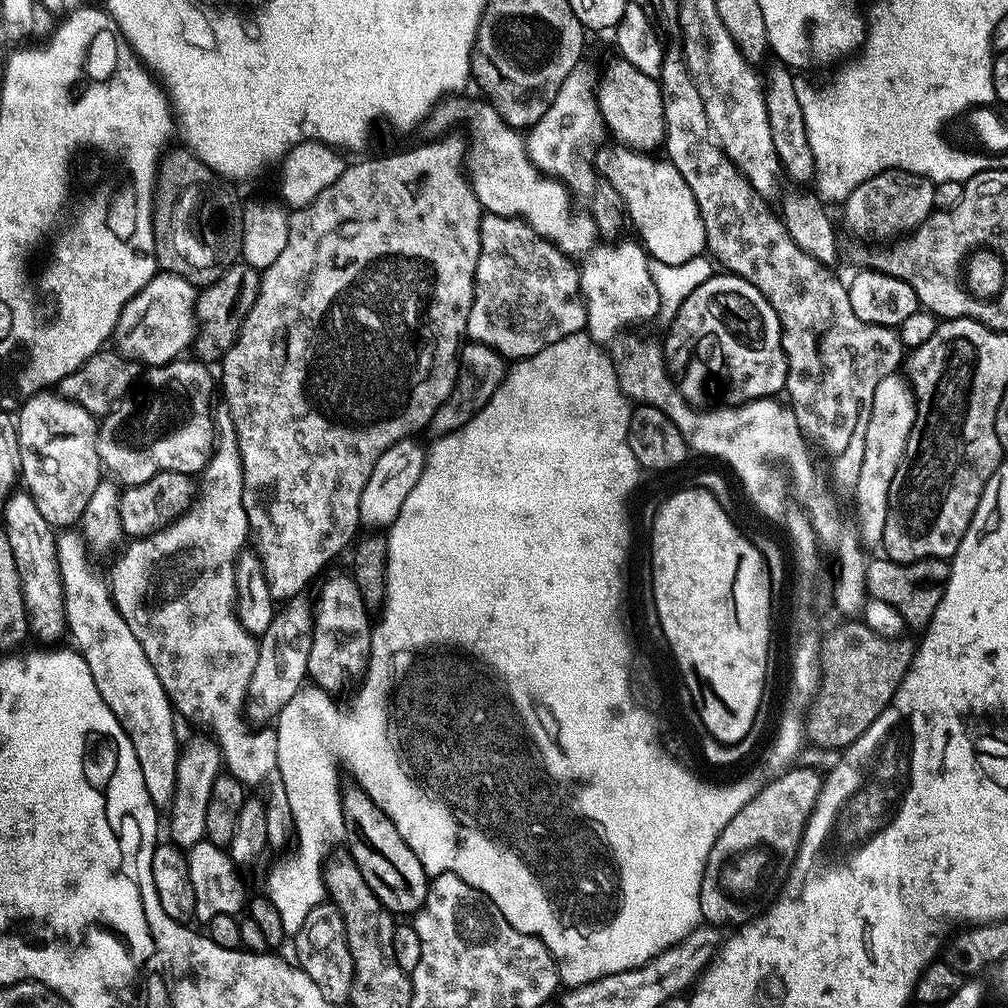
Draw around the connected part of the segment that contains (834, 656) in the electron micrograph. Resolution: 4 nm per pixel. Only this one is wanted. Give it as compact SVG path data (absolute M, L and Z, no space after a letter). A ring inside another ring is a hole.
M856 618L840 622L821 642L821 686L807 717L807 739L817 748L843 750L886 710L916 653L917 641L887 640Z

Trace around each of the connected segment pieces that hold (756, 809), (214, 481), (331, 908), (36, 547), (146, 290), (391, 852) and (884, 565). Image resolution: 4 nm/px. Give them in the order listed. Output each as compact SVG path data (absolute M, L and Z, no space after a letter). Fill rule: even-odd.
M792 766L781 771L777 776L780 777L770 784L765 783L756 793L755 798L746 802L746 806L742 806L742 810L738 810L738 814L734 814L734 818L730 818L726 830L722 830L722 834L718 834L718 838L706 858L704 870L710 870L710 872L702 874L700 915L709 925L732 926L732 906L724 898L718 896L718 892L714 888L714 880L710 880L710 876L706 874L714 874L716 866L720 866L720 862L728 854L732 854L738 848L744 848L752 842L760 842L762 838L768 838L768 836L778 836L776 842L786 844L786 846L782 846L782 850L792 848L794 842L797 842L796 836L794 836L796 828L800 828L804 832L808 826L808 820L812 817L812 811L816 809L822 785L822 776L817 769L807 766Z
M217 407L214 412L214 447L212 456L208 459L202 472L199 473L198 483L194 488L192 503L185 509L184 513L172 524L167 524L162 530L158 530L149 536L132 538L127 541L128 545L120 552L120 557L112 564L112 569L106 573L106 581L108 590L111 593L112 601L116 606L118 614L125 619L127 626L138 642L141 643L142 650L145 651L146 658L149 659L150 665L154 668L154 673L161 679L161 684L165 688L169 702L173 709L180 714L191 714L196 712L194 717L197 725L205 724L209 728L211 735L217 747L220 748L220 758L223 767L226 769L227 775L235 778L238 783L243 784L245 789L252 790L257 788L259 799L262 801L266 814L266 834L268 835L269 845L275 846L280 844L284 839L289 839L290 833L293 831L292 815L290 814L290 802L286 802L286 786L282 786L282 774L278 770L278 742L276 741L275 731L271 727L264 726L261 732L252 732L253 725L250 723L249 717L246 715L246 705L248 703L248 687L250 680L254 674L254 666L258 666L258 654L262 651L257 637L251 636L244 628L242 622L236 612L236 561L240 558L240 553L245 551L247 542L250 540L250 529L248 519L246 518L246 510L242 502L242 494L244 493L244 471L242 470L242 462L240 461L240 451L238 450L238 442L236 441L236 431L234 430L234 422L232 416L228 413L227 407Z
M323 902L314 906L302 928L294 936L296 942L295 963L322 990L322 998L334 1002L338 1006L349 1003L348 995L352 989L354 962L350 958L350 946L346 942L346 926L338 906L331 902Z
M16 490L3 501L4 524L2 530L14 550L14 562L18 566L18 578L24 584L24 605L28 608L28 627L40 642L56 642L66 632L64 622L64 587L57 565L54 529L42 518L34 498L26 490Z
M158 272L123 308L113 332L117 351L147 367L160 367L179 359L185 353L183 351L195 343L197 295L197 287L189 279L170 272Z
M358 786L345 791L342 796L344 805L345 837L350 858L362 870L362 878L366 878L366 886L374 892L378 902L393 914L409 912L415 914L426 902L430 877L422 862L418 862L418 854L410 850L410 846L389 819L376 807L372 799Z
M887 558L869 559L864 573L868 583L869 597L874 601L881 600L889 604L894 611L912 628L923 629L930 622L934 610L938 610L938 602L942 602L942 594L948 581L948 560L919 560L909 564L899 564Z

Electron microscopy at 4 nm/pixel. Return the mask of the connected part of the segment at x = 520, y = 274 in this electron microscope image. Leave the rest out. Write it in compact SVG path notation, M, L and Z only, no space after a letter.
M485 215L480 221L480 258L467 335L475 343L490 346L499 356L519 362L570 334L585 331L588 315L584 309L584 298L580 295L580 273L577 265L568 259L555 244L542 239L523 220Z

